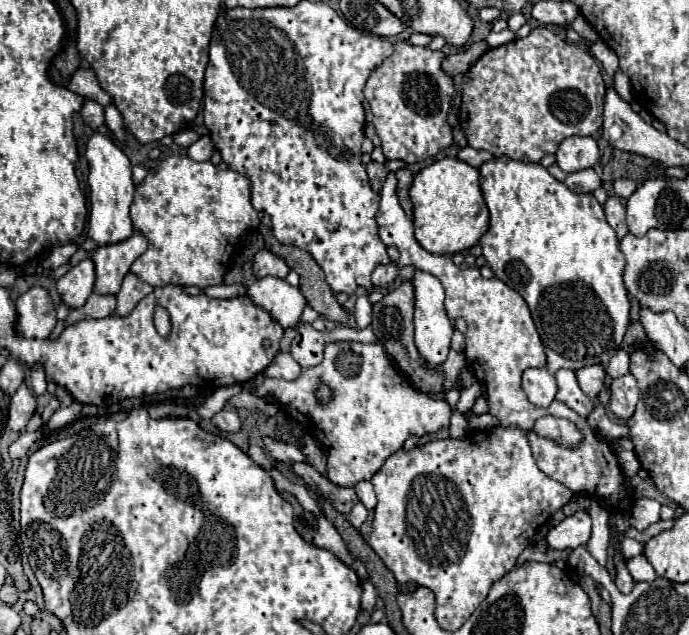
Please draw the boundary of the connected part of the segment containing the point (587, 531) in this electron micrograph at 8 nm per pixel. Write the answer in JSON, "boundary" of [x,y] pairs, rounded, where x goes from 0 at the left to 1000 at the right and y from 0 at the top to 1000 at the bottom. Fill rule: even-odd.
{"boundary":[[[835,806],[823,813],[817,822],[803,828],[794,841],[794,857],[806,866],[837,863],[840,857],[852,857],[858,844],[858,816],[852,806]]]}

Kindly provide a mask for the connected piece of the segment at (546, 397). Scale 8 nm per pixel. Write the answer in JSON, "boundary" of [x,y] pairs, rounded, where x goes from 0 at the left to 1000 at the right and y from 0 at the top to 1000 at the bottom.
{"boundary":[[[765,580],[759,586],[756,602],[771,636],[797,639],[806,630],[808,620],[806,592],[800,592],[791,580]]]}

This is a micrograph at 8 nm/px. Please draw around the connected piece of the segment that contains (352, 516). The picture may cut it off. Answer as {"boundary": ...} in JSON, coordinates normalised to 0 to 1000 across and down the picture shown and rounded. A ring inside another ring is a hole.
{"boundary":[[[518,791],[518,794],[512,797],[512,803],[504,809],[504,816],[507,816],[507,822],[509,822],[515,831],[521,831],[521,828],[530,822],[530,816],[533,816],[533,800],[530,800],[524,791]]]}

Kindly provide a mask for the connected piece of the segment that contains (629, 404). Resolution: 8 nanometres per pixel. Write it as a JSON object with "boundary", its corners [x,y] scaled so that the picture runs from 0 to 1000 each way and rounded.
{"boundary":[[[907,589],[890,598],[887,605],[887,649],[901,661],[910,661],[922,649],[922,636],[927,630],[927,614],[919,589]]]}

